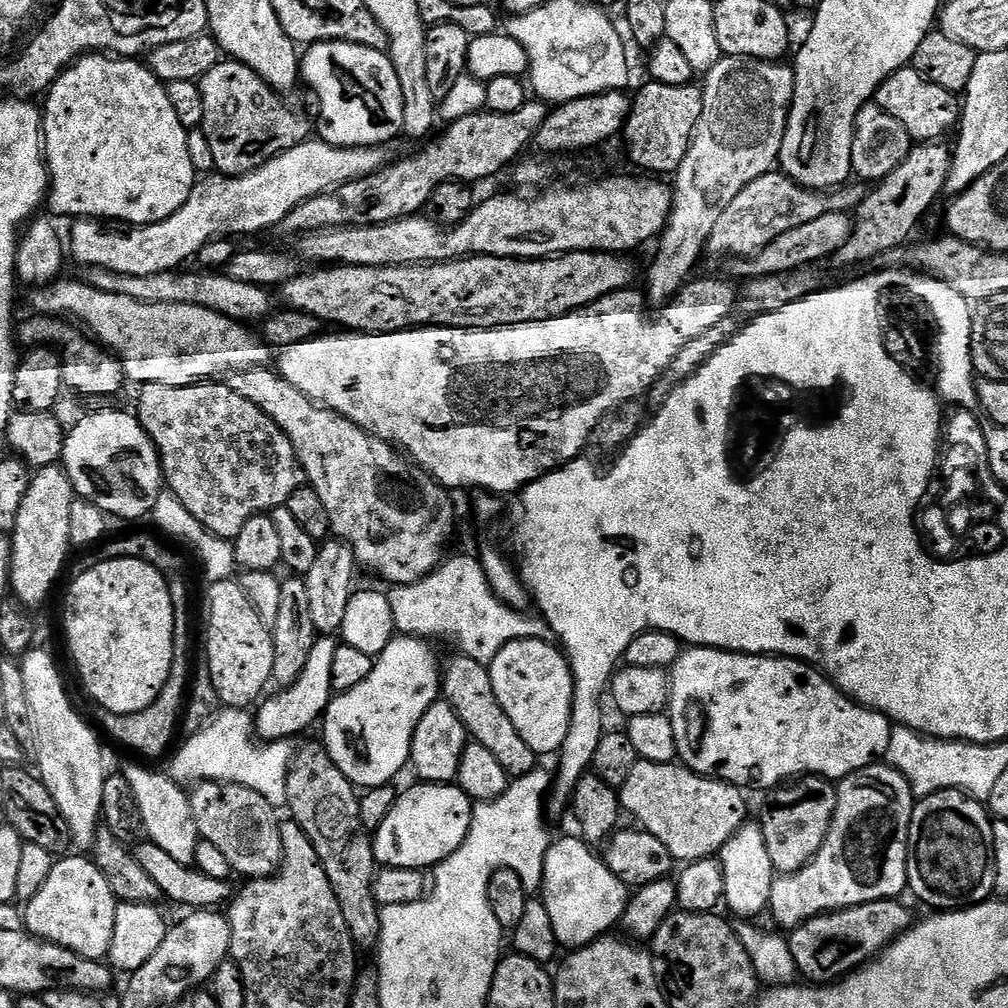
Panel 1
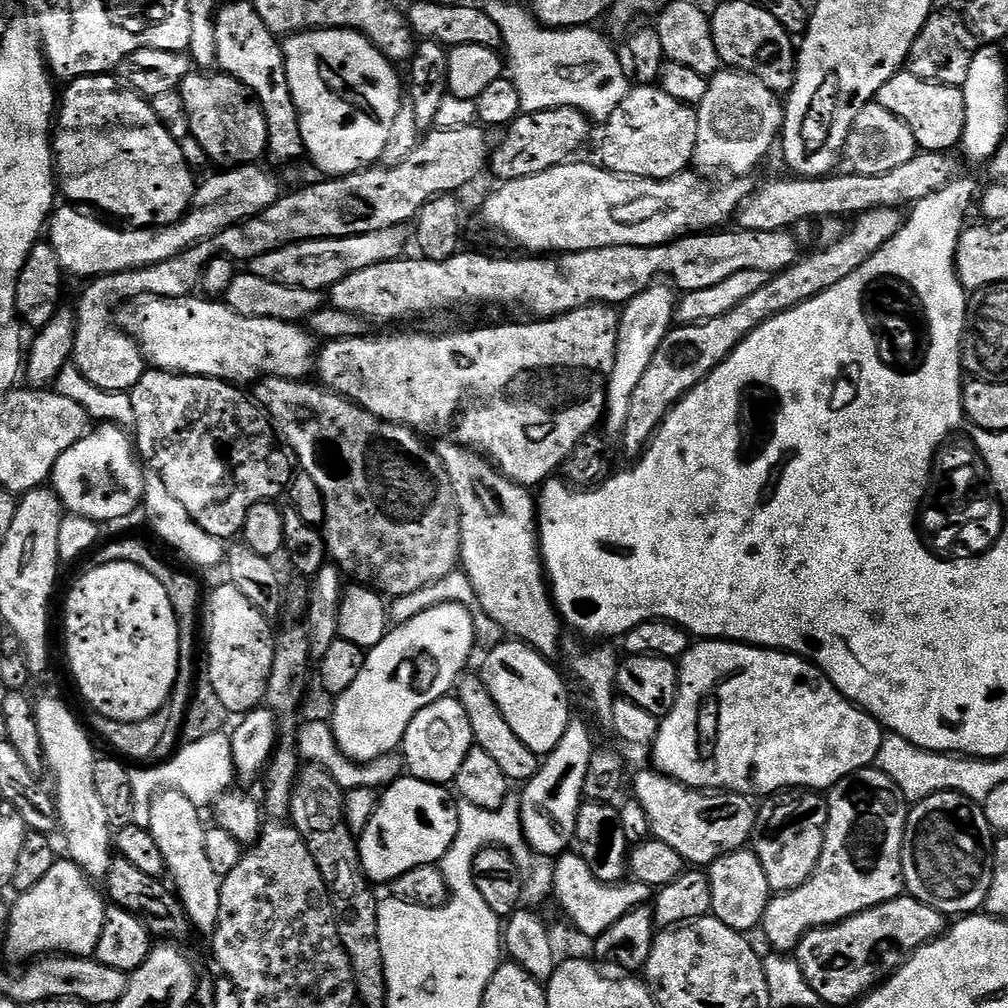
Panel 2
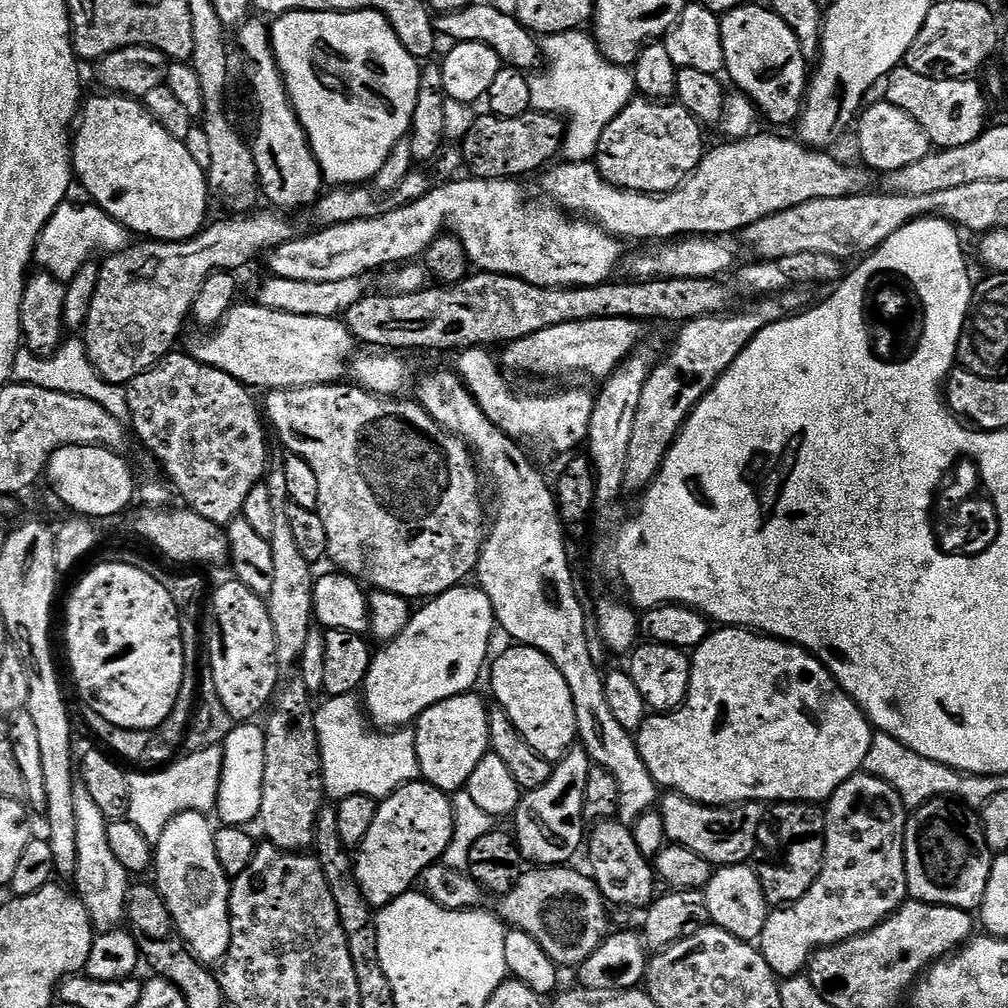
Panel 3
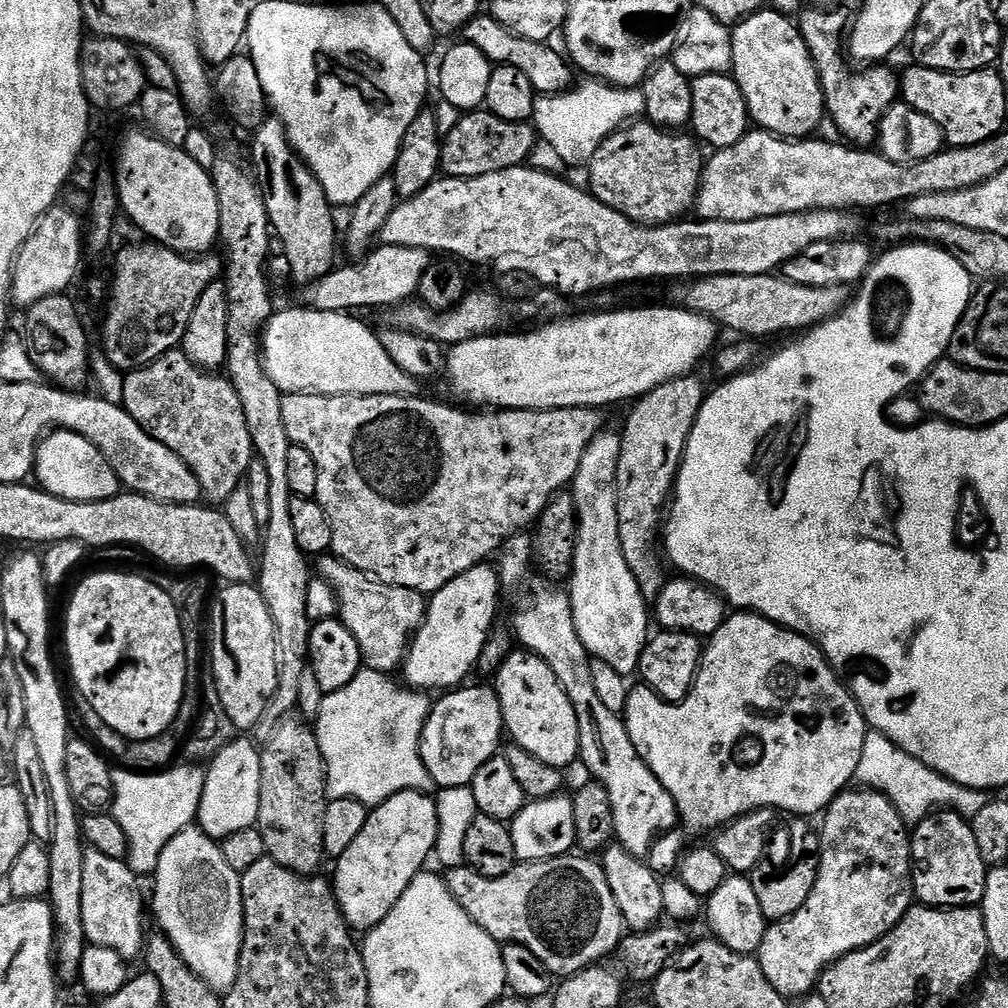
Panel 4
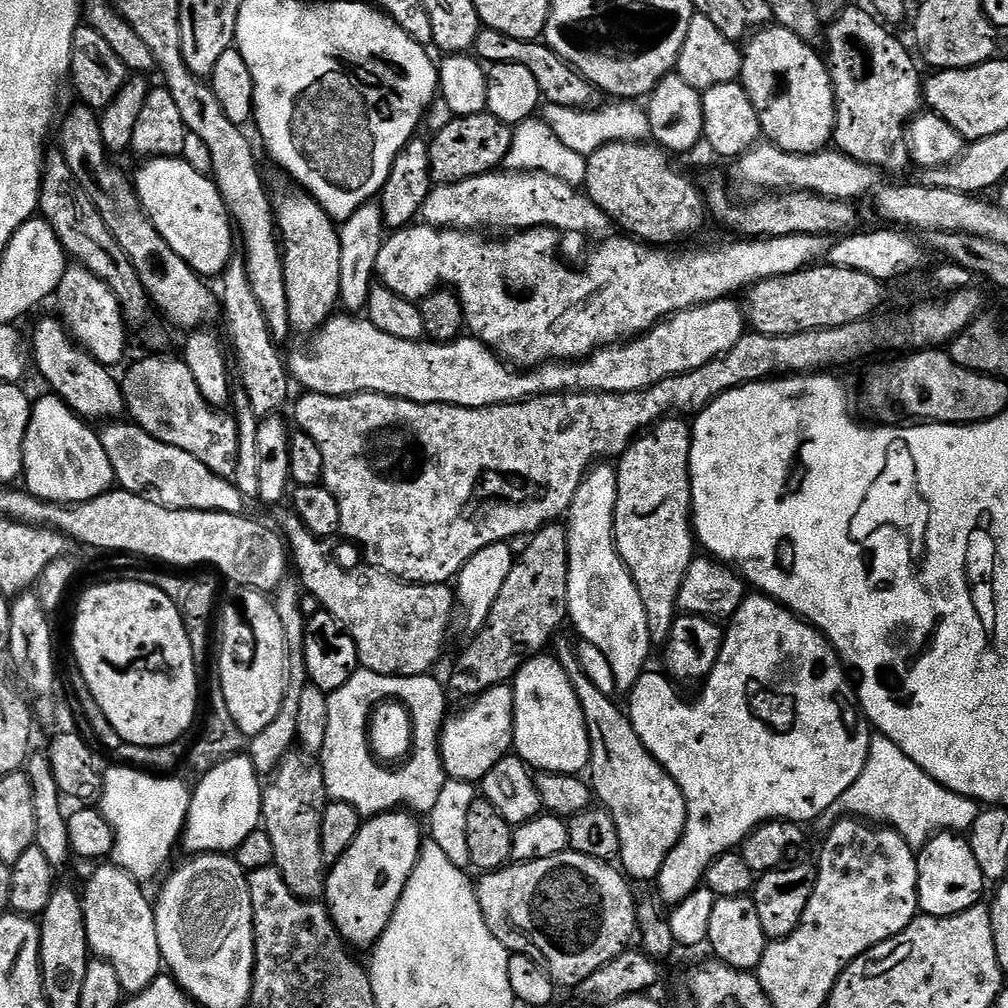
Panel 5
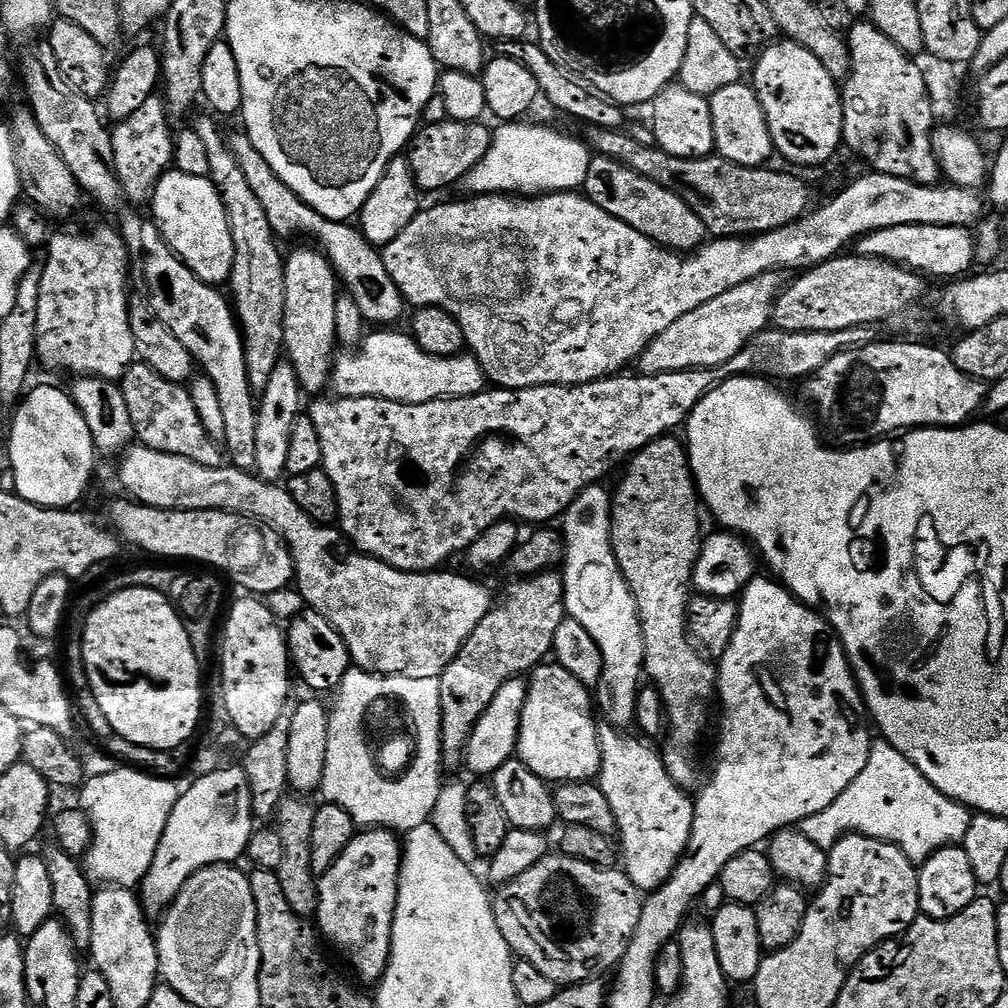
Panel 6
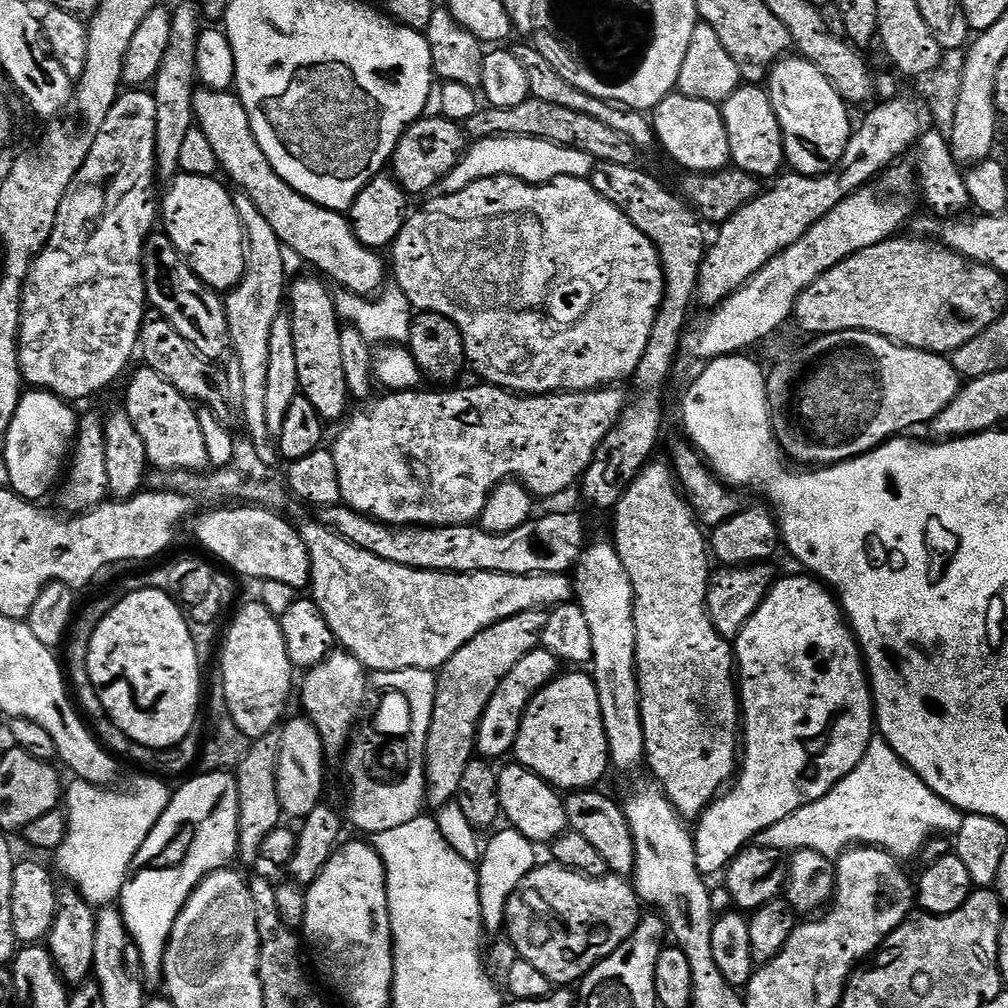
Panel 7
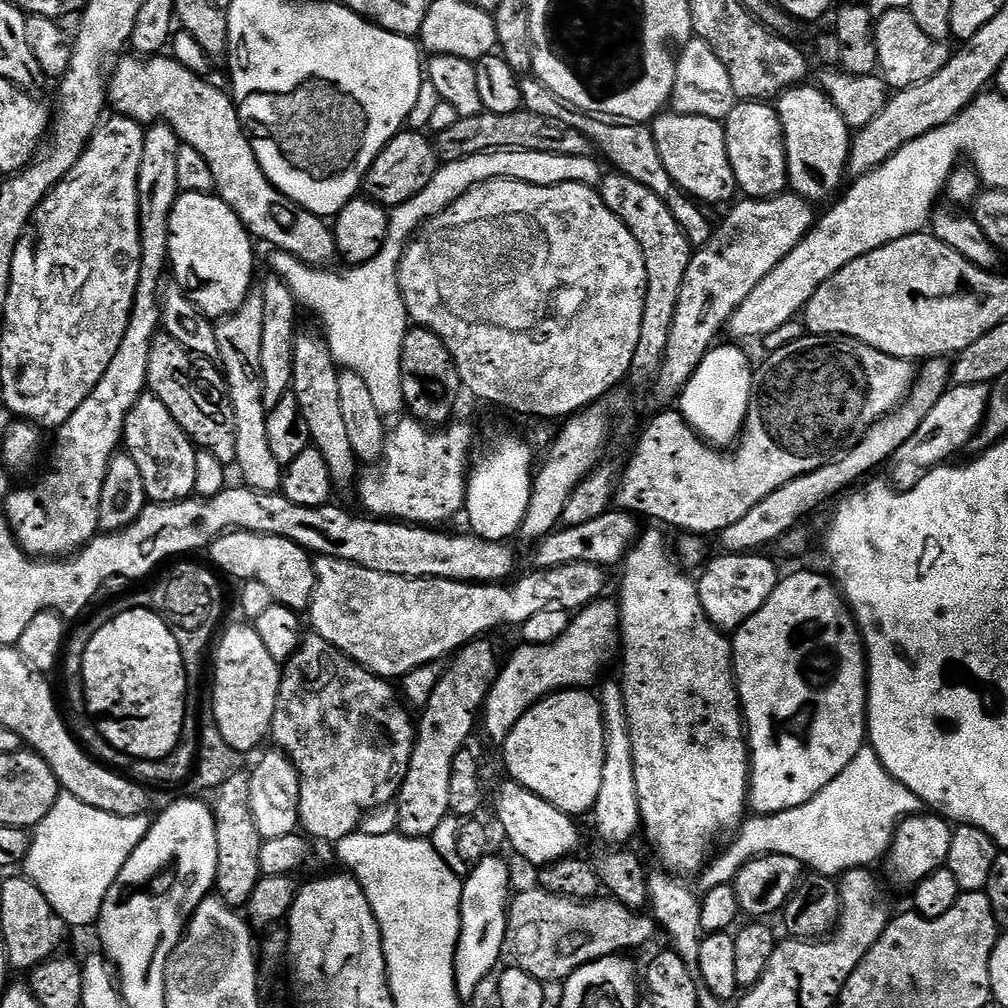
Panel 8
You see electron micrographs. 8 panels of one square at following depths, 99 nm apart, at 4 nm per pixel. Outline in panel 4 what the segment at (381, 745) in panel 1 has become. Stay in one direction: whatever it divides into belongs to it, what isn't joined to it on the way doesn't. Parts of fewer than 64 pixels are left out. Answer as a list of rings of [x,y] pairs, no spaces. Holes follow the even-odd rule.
[[[485,562],[476,564],[470,570],[466,570],[458,578],[454,578],[446,586],[442,586],[436,592],[431,593],[426,604],[424,623],[421,624],[417,632],[412,637],[411,644],[402,665],[403,679],[407,681],[413,689],[429,690],[428,688],[440,688],[439,690],[452,690],[463,685],[464,680],[479,665],[480,655],[486,646],[488,637],[493,631],[492,623],[496,620],[496,603],[502,600],[502,589],[500,578],[495,567],[491,568],[491,563]]]

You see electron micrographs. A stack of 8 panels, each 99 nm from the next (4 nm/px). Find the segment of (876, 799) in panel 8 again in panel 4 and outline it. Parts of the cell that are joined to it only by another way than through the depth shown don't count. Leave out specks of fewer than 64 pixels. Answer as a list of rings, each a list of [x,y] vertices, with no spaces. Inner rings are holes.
[[[869,730],[866,734],[855,783],[861,789],[882,793],[909,826],[919,824],[937,810],[951,810],[965,818],[974,817],[990,799],[985,789],[967,788],[958,782],[947,780],[945,776],[918,762],[918,758],[906,754],[906,750],[902,750],[893,740],[875,730]]]

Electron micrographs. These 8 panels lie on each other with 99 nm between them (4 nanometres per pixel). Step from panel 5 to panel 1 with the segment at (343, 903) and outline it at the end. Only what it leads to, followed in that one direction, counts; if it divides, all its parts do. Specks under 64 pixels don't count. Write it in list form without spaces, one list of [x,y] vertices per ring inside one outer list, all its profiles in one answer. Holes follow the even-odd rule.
[[[416,782],[413,788],[401,791],[394,802],[394,810],[386,814],[386,822],[382,822],[380,829],[374,833],[372,849],[377,865],[435,869],[462,846],[470,830],[473,805],[472,799],[455,783]]]

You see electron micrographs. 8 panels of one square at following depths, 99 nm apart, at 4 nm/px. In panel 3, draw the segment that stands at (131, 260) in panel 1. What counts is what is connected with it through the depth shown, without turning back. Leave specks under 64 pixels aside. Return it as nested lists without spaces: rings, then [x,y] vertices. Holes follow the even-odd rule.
[[[65,202],[54,210],[54,214],[41,230],[36,239],[34,264],[37,269],[50,273],[54,278],[65,282],[74,278],[84,264],[93,259],[95,252],[111,254],[127,248],[130,243],[130,233],[118,221],[113,220],[95,203],[72,204]]]

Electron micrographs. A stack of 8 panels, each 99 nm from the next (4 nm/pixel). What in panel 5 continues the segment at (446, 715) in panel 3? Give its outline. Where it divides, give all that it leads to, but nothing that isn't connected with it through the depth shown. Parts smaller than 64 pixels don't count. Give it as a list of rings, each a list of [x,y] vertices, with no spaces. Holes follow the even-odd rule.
[[[507,683],[496,684],[490,690],[486,690],[481,696],[475,697],[471,701],[472,704],[460,717],[449,715],[444,721],[444,726],[440,730],[440,758],[444,763],[444,774],[445,777],[462,780],[469,782],[480,782],[483,781],[486,774],[490,774],[490,770],[494,770],[494,766],[498,766],[498,762],[501,758],[509,755],[513,751],[514,745],[512,742],[512,727],[514,726],[514,698],[512,697],[512,689]]]

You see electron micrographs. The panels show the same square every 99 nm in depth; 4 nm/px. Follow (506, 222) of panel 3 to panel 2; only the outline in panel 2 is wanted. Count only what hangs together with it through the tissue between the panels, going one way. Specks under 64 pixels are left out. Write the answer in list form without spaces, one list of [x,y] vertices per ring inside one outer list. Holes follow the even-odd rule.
[[[399,226],[346,238],[298,242],[270,250],[270,254],[262,254],[262,258],[247,261],[246,268],[258,274],[258,278],[266,278],[266,282],[278,282],[278,286],[302,286],[306,290],[320,292],[331,289],[333,284],[342,282],[342,278],[358,270],[366,270],[387,260],[401,259],[405,255],[404,243],[410,240],[409,233],[407,236],[403,231],[405,229]]]

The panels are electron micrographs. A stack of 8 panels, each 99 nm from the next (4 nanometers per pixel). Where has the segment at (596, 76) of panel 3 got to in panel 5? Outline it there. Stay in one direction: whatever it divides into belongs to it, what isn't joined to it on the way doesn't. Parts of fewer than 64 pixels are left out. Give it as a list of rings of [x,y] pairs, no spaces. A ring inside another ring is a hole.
[[[608,102],[595,110],[581,110],[579,108],[563,108],[557,104],[545,103],[542,108],[542,118],[554,134],[558,134],[560,141],[574,154],[590,157],[600,147],[607,144],[622,143],[624,141],[644,142],[651,137],[650,122],[647,111],[640,108],[636,102]]]

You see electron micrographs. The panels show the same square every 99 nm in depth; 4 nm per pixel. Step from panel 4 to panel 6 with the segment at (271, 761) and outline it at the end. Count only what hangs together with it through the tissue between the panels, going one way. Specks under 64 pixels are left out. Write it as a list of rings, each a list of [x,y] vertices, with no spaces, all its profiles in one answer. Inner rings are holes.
[[[300,794],[285,795],[280,807],[276,809],[274,827],[278,838],[282,838],[282,866],[276,868],[275,874],[286,894],[290,910],[299,916],[315,917],[316,903],[320,897],[318,874],[312,869],[312,847],[310,837],[314,834],[314,814],[317,805]]]

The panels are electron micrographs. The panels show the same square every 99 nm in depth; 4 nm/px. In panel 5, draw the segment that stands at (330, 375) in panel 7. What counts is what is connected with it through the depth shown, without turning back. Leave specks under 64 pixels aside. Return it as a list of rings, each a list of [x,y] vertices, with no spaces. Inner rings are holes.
[[[279,175],[270,180],[270,188],[274,193],[276,226],[284,258],[286,302],[290,306],[290,329],[293,333],[312,334],[332,319],[341,303],[340,228],[337,221],[329,216],[328,211],[313,196],[293,183],[287,175]]]

